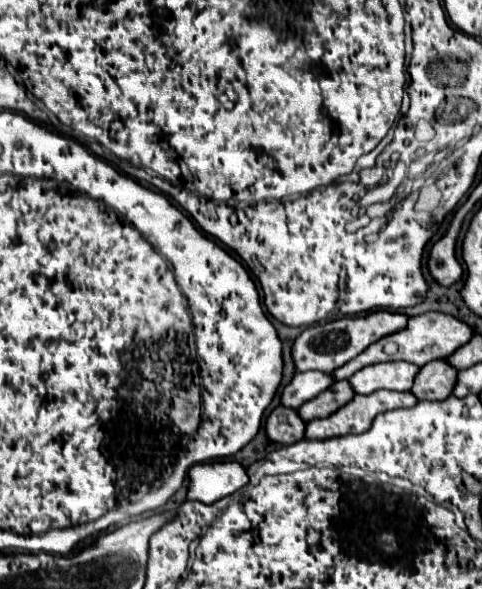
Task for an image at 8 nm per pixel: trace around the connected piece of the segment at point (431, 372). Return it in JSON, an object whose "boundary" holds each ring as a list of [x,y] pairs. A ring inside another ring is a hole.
{"boundary":[[[433,360],[421,368],[411,392],[419,396],[419,400],[443,400],[453,394],[457,374],[459,370],[447,360]]]}

